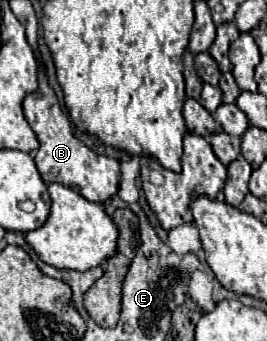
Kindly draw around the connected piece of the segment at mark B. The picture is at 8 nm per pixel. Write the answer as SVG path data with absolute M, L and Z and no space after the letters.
M38 70L38 90L30 92L24 98L22 108L24 108L24 116L30 124L30 128L34 130L34 134L40 142L34 162L36 162L38 172L46 184L58 182L62 186L72 188L74 192L78 192L86 200L98 202L98 204L102 204L104 200L112 198L118 192L118 162L108 156L98 156L94 150L84 146L74 136L70 120L62 112L54 90L48 86L46 74L44 74L44 78L40 78L40 70Z

